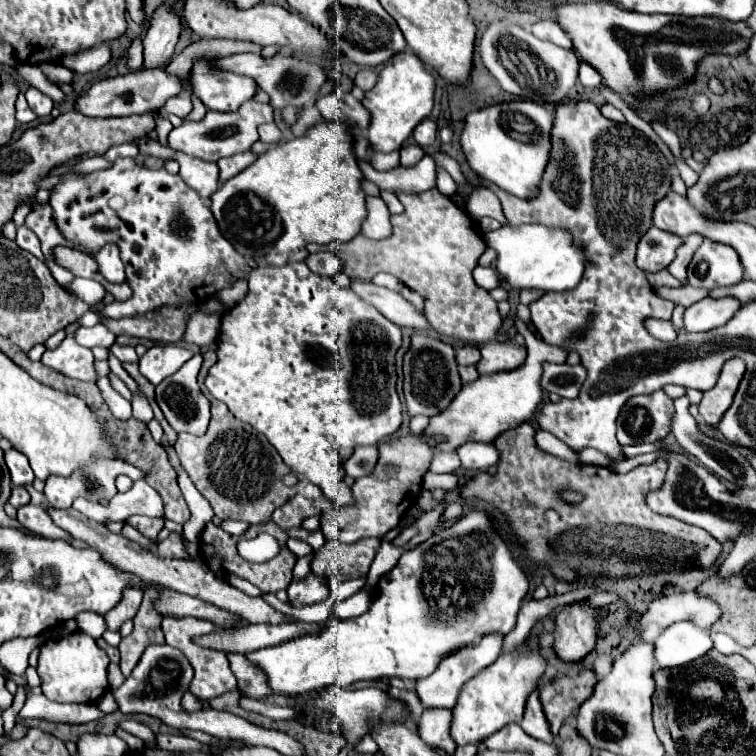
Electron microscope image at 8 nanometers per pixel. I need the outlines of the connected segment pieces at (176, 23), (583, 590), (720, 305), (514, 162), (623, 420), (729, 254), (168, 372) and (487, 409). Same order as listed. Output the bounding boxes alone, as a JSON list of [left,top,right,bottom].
[[144,6,180,68],[501,583,597,654],[684,298,738,332],[460,100,552,198],[618,392,672,444],[688,238,744,290],[140,344,194,386],[426,314,568,450]]

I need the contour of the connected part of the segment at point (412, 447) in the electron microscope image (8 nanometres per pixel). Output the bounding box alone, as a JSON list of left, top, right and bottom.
[320,434,432,544]

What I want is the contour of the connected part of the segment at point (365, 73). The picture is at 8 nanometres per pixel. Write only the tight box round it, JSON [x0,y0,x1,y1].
[354,68,378,92]

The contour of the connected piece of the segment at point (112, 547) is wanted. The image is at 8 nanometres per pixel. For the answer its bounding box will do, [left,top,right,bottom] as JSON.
[42,502,294,624]

